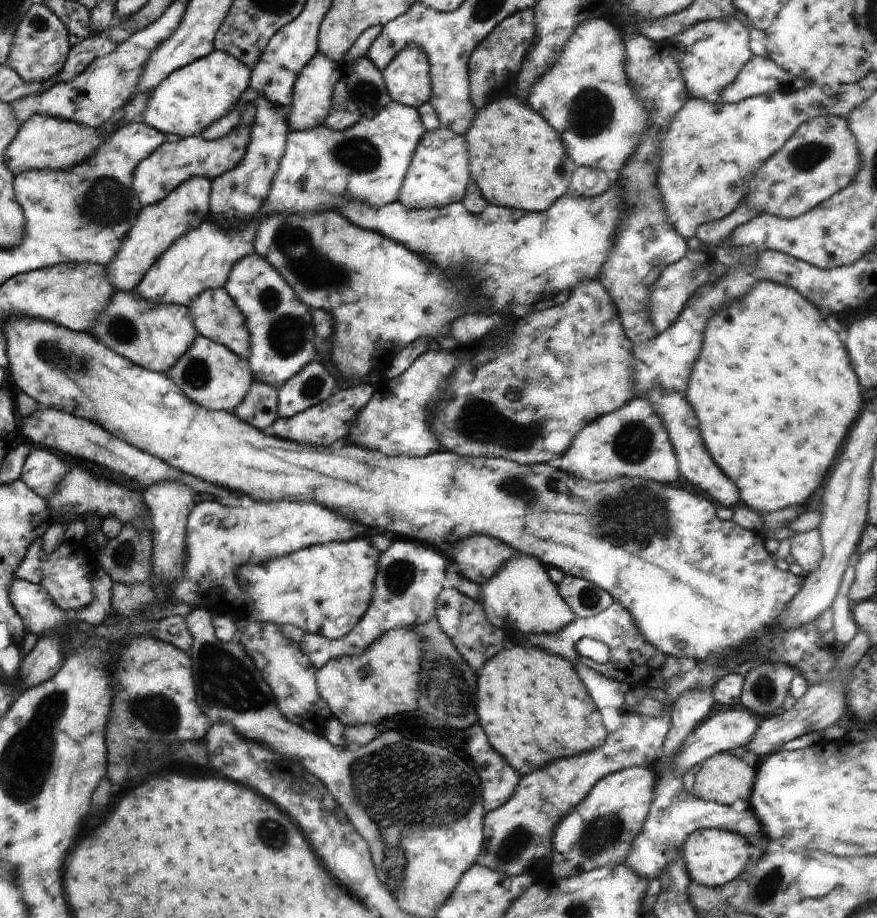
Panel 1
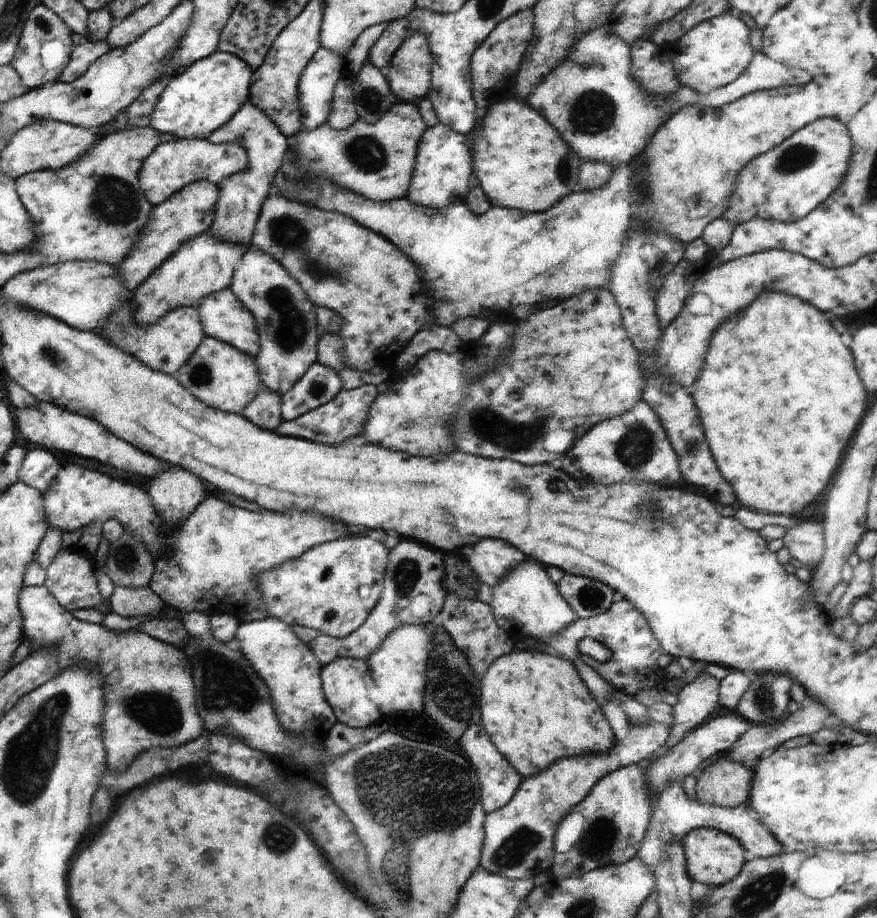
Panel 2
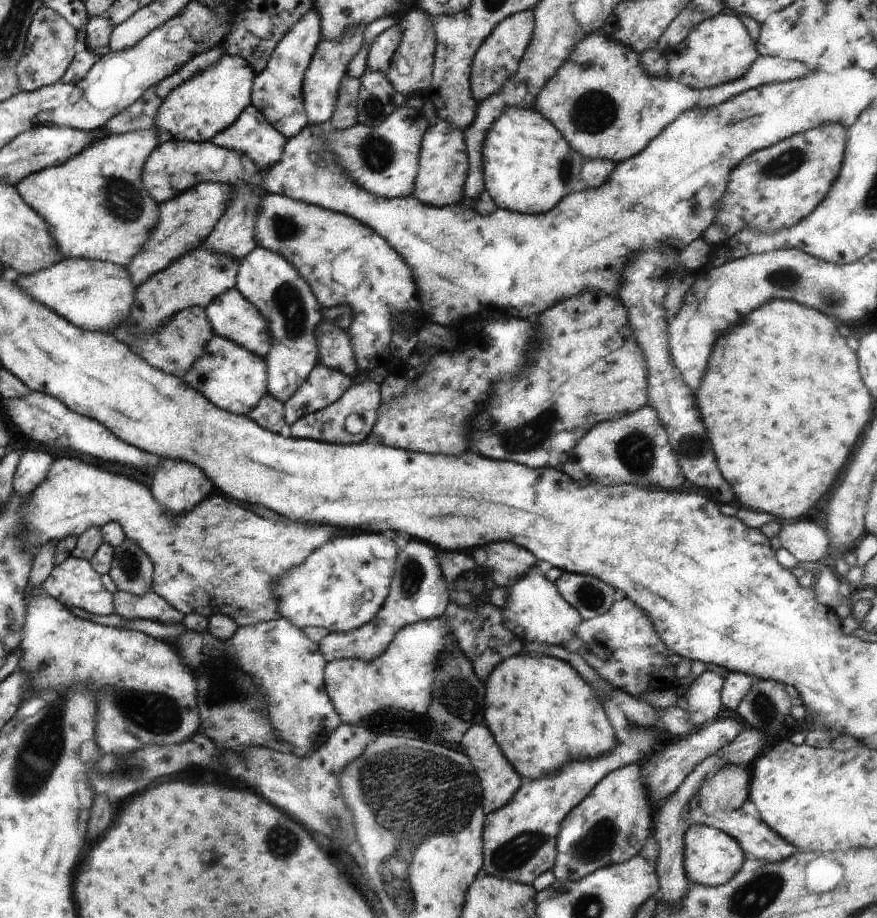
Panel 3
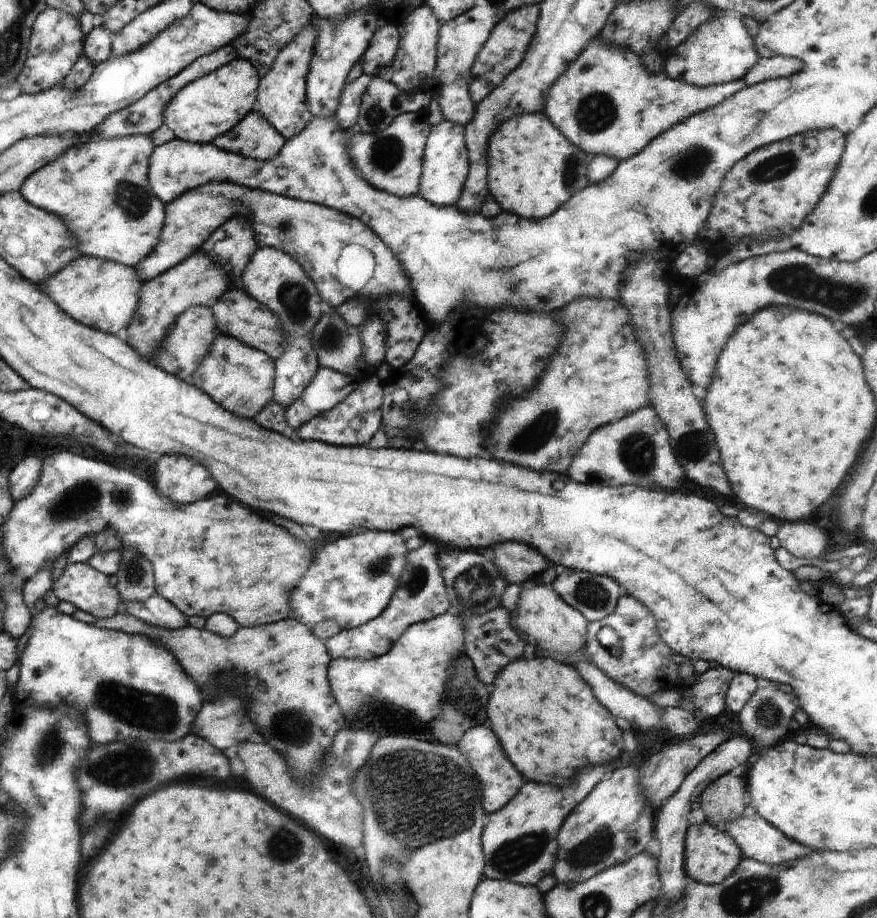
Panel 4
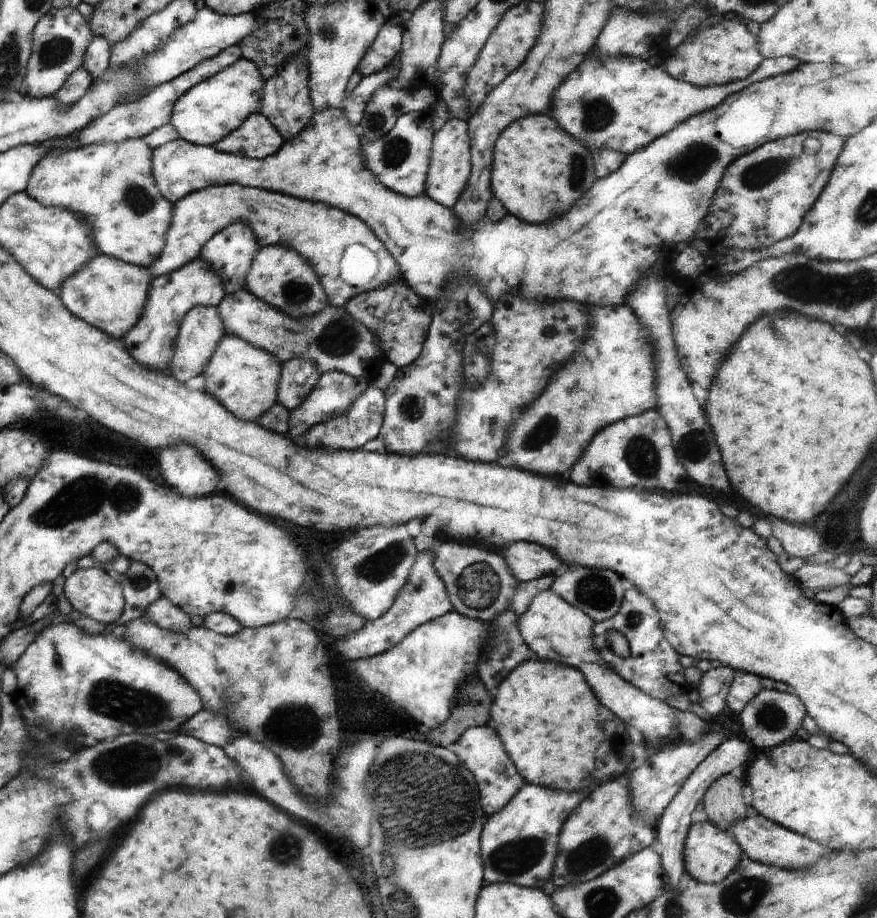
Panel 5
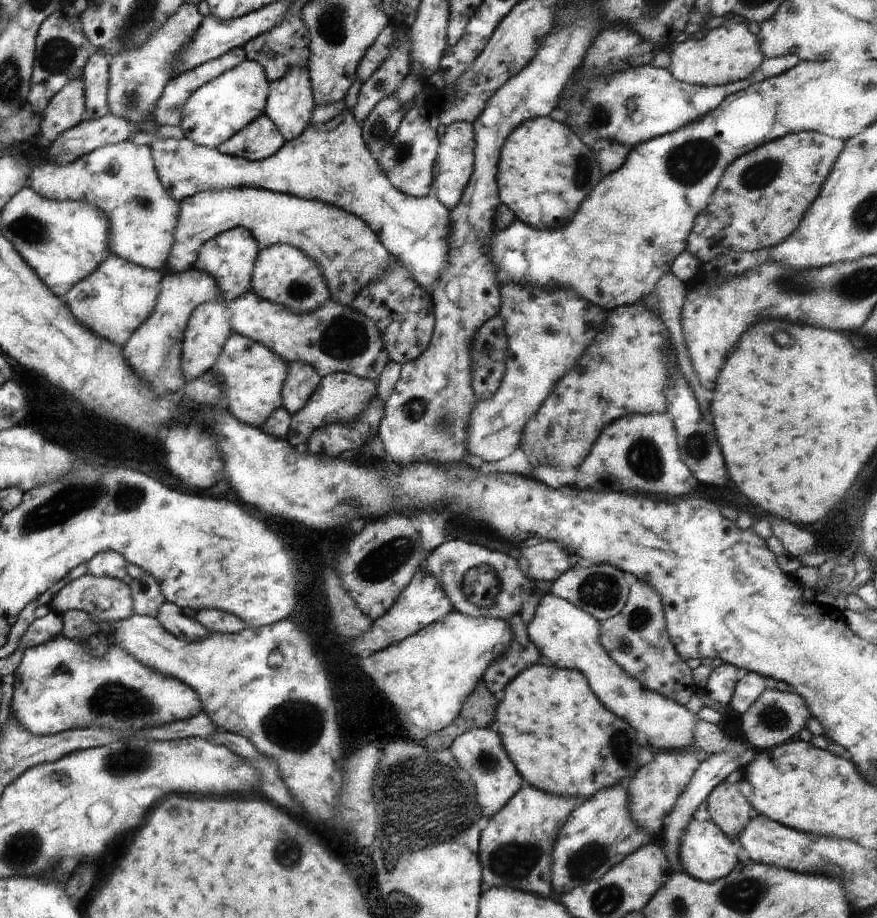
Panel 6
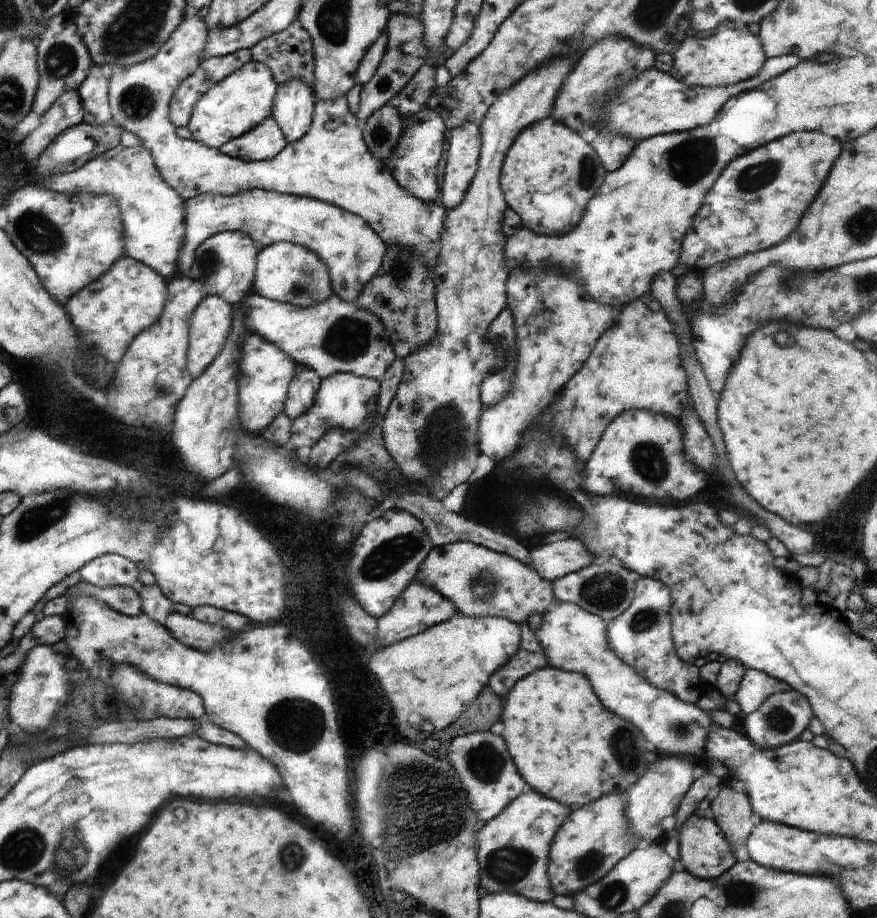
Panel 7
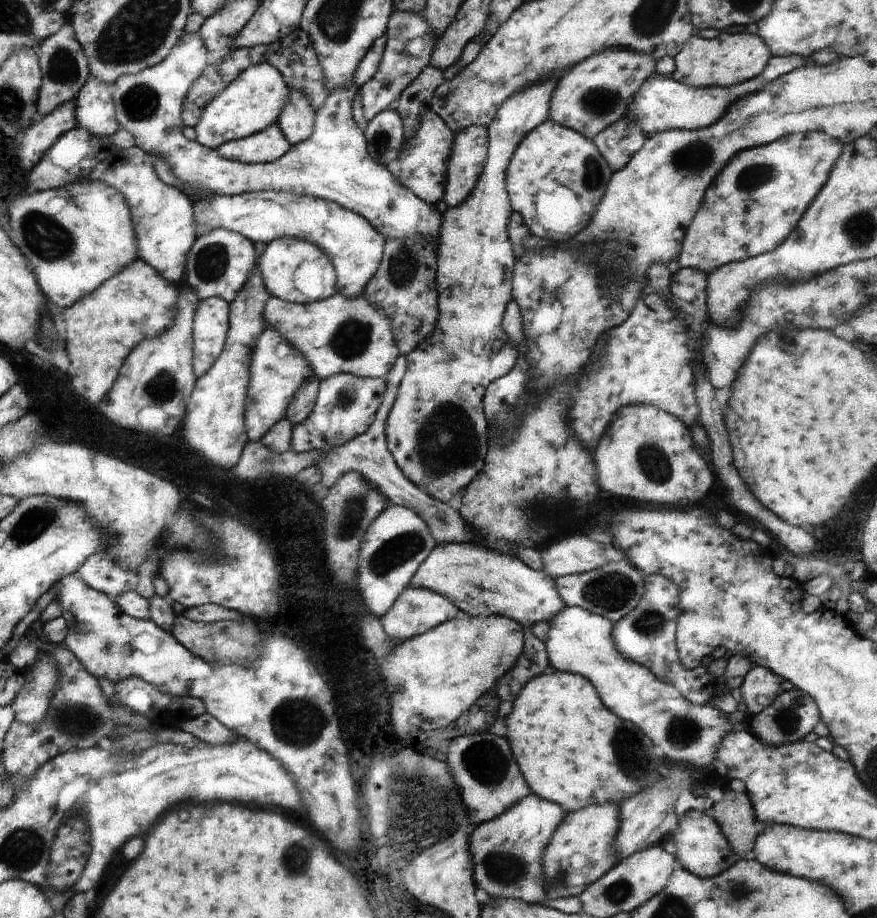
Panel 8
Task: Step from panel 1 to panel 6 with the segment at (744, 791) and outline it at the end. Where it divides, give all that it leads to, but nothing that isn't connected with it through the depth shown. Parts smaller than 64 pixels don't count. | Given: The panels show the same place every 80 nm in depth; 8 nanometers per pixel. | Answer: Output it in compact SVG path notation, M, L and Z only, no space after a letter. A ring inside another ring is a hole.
M728 780L722 781L708 795L707 809L712 817L711 821L714 822L714 824L716 824L716 826L720 828L730 840L732 840L734 836L739 836L751 819L750 814L748 813L750 804L738 790L738 783L731 783Z

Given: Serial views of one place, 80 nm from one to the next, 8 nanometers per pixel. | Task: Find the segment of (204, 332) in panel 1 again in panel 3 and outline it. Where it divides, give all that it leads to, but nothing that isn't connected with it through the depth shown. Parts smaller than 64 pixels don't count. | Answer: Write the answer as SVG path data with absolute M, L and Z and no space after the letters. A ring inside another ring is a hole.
M232 287L230 291L223 292L222 295L212 299L212 302L206 308L206 313L214 329L214 335L233 340L236 344L243 345L250 352L263 358L271 350L271 334L269 333L267 317L236 287Z

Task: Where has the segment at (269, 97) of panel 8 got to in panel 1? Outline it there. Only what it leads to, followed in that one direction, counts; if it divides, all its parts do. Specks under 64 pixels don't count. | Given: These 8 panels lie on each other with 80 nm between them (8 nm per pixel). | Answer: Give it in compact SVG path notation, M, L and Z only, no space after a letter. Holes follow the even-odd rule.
M220 51L179 68L168 75L151 92L144 111L143 122L164 134L179 134L182 137L201 135L240 101L240 95L250 86L251 69L236 57Z

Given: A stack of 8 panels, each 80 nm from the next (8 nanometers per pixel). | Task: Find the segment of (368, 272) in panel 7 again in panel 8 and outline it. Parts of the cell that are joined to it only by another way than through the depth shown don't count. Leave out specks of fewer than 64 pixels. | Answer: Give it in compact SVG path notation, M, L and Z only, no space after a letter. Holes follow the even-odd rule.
M254 191L241 195L210 194L208 199L194 204L194 209L199 222L198 232L200 235L212 229L223 228L240 233L261 247L283 236L300 237L312 241L331 258L337 272L337 288L348 297L357 297L362 294L362 290L367 288L366 284L370 282L370 278L374 278L377 273L378 266L381 266L382 254L385 254L384 236L366 217L352 209L344 208L336 201L324 200L312 195L299 195L284 191Z

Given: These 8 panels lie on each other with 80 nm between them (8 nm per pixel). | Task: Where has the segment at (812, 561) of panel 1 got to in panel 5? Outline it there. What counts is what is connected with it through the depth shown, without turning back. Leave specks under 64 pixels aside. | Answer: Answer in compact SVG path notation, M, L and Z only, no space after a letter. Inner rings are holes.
M778 517L771 518L774 538L780 540L790 556L808 558L820 551L821 539L808 524L794 524Z

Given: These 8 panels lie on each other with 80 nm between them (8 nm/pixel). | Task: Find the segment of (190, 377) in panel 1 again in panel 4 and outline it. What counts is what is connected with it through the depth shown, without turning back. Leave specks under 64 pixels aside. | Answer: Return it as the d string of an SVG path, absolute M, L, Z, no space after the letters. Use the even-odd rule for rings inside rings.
M224 334L214 340L210 354L191 377L199 389L236 416L253 419L274 400L275 359L265 352Z

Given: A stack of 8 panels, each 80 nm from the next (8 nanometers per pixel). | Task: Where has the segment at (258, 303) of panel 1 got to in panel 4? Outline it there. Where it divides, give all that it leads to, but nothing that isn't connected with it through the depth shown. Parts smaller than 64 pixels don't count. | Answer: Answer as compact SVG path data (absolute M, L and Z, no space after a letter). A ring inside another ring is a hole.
M260 247L241 277L244 291L276 313L283 322L287 340L283 356L275 359L274 402L287 409L304 396L305 388L312 384L316 376L319 360L316 360L316 351L311 345L310 336L315 328L314 324L326 312L326 301L300 262L287 252L274 247Z

